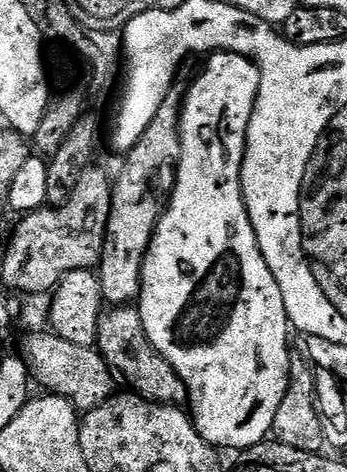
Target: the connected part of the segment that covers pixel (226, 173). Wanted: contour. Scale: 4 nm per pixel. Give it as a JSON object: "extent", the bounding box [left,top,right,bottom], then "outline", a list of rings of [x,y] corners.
{"extent":[136,52,292,452],"outline":[[[215,52],[205,59],[206,67],[198,74],[198,79],[189,83],[186,97],[182,103],[182,159],[178,165],[178,178],[174,182],[174,193],[166,207],[166,212],[158,222],[152,244],[148,248],[148,256],[142,269],[142,287],[138,293],[136,309],[140,320],[144,320],[144,332],[148,332],[148,340],[164,360],[180,376],[186,386],[188,395],[188,413],[200,437],[209,446],[221,448],[223,451],[237,452],[247,450],[258,442],[267,441],[273,431],[276,412],[280,408],[280,400],[284,400],[286,386],[290,383],[290,355],[292,353],[292,327],[286,317],[284,296],[280,296],[280,284],[276,284],[276,276],[268,268],[264,256],[260,252],[260,244],[256,232],[252,228],[252,220],[246,211],[246,201],[242,195],[242,161],[246,155],[246,133],[254,105],[258,99],[260,76],[258,68],[250,59],[239,54],[223,54]]]}

